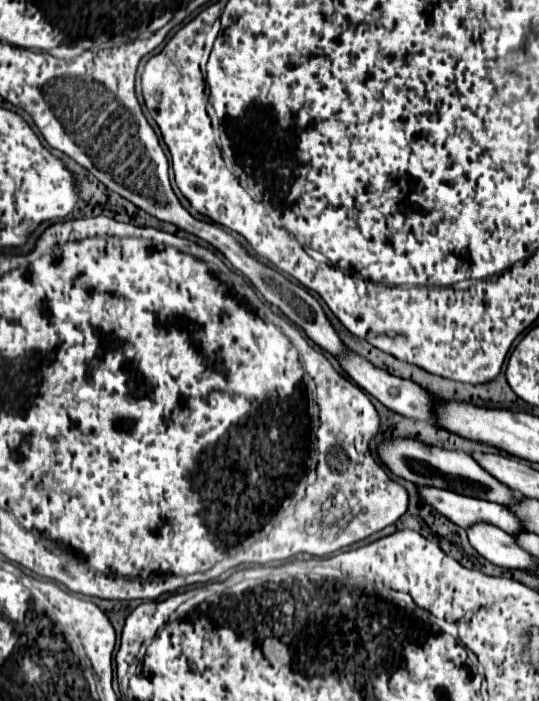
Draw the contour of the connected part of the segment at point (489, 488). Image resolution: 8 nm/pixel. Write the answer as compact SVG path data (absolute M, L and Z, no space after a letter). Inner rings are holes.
M394 437L394 439L388 439L388 441L382 441L380 445L378 445L378 459L382 461L382 465L386 465L394 475L398 475L398 477L402 477L402 479L408 479L408 481L412 481L412 483L416 483L416 485L436 485L436 487L440 487L440 489L452 489L452 491L456 491L456 493L464 493L464 495L468 495L468 497L478 497L478 499L484 499L484 501L496 501L496 503L500 503L500 505L506 505L506 503L512 503L512 501L516 501L518 497L522 497L522 495L518 495L518 493L514 493L512 489L508 489L506 485L502 485L498 479L494 479L488 471L484 471L468 453L464 453L464 451L458 451L458 449L444 449L444 447L438 447L438 445L426 445L426 443L422 443L420 439L402 439L402 437Z

